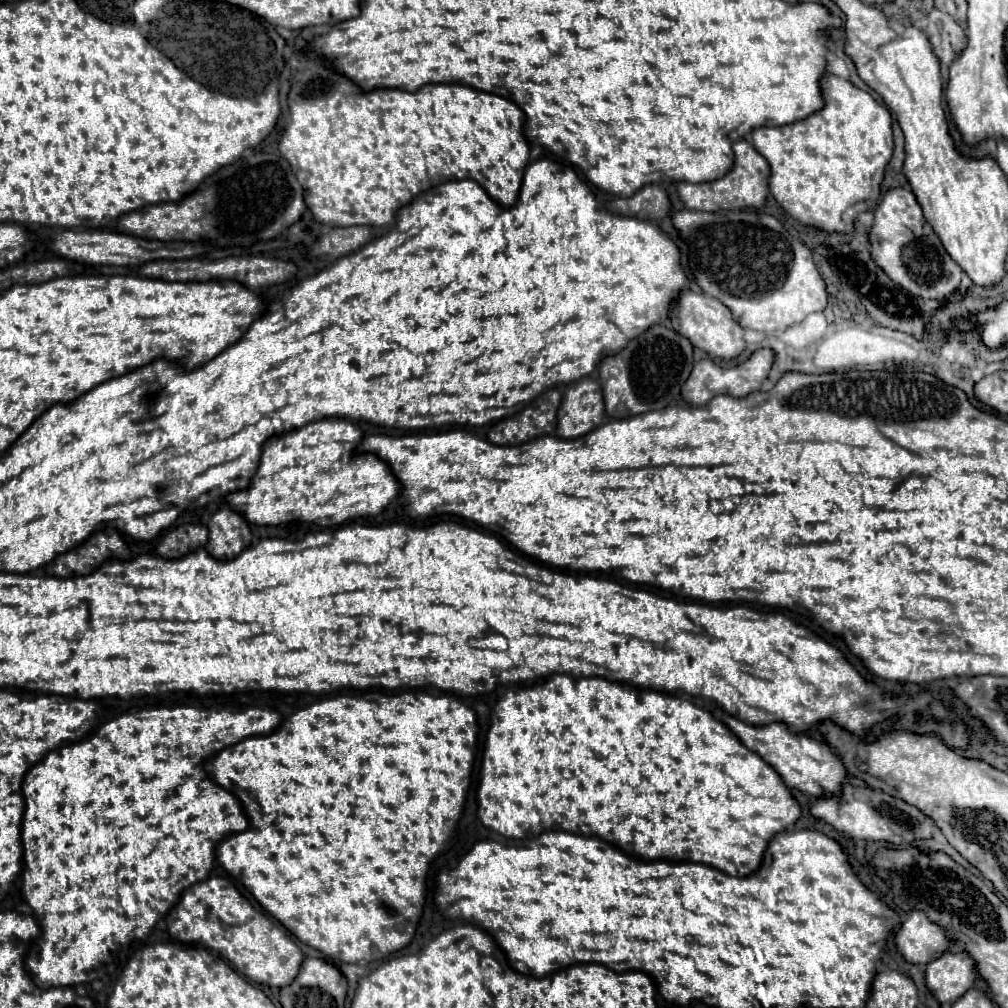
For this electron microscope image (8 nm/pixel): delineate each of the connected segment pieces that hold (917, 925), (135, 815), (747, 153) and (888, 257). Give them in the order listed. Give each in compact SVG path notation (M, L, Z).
M913 910L897 930L895 944L907 962L927 964L939 958L953 944L953 940L949 940L943 926L929 922L925 912Z
M175 704L175 706L155 706L155 708L141 708L137 714L123 714L111 722L105 722L99 726L89 738L53 750L35 764L23 780L23 798L25 798L25 814L23 814L23 826L21 826L21 840L23 840L23 858L25 858L25 870L23 870L23 896L27 904L33 908L35 918L39 922L39 936L31 942L25 968L31 976L31 980L39 988L53 988L53 986L77 986L89 982L91 972L107 968L117 964L117 970L125 964L131 950L137 950L133 942L143 940L157 920L161 920L179 900L181 894L193 886L193 882L201 882L209 876L213 862L215 862L215 850L219 842L231 834L245 832L249 828L249 818L245 810L241 810L241 802L237 802L235 794L227 792L223 786L217 786L217 782L207 782L209 774L205 770L205 762L213 756L217 756L221 750L251 738L251 736L265 736L271 734L279 724L283 716L273 706L239 706L239 704L217 704L217 706L193 706L193 704Z
M747 140L733 142L733 152L735 152L733 168L723 178L701 184L687 184L687 182L677 184L677 194L685 204L685 208L713 212L713 210L735 210L735 208L737 210L759 208L765 204L765 198L769 194L769 164Z
M891 188L891 190L887 190L883 200L879 202L879 206L875 208L873 216L875 216L873 228L869 232L871 258L897 286L911 292L913 296L919 296L919 298L925 298L925 300L939 300L939 302L945 300L947 296L951 296L959 288L961 266L947 254L947 250L943 248L939 236L925 222L923 210L921 210L919 202L915 200L915 196L909 188Z

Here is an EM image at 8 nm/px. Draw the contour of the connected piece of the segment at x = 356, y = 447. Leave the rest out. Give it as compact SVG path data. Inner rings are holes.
M327 418L327 420L311 422L303 428L285 432L281 436L273 436L265 442L259 470L253 476L255 478L253 484L247 490L229 494L227 500L239 514L247 518L247 522L259 526L275 526L283 522L303 520L323 528L333 528L353 518L377 516L383 512L383 508L389 502L397 500L401 486L393 476L391 468L379 456L361 450L361 440L363 440L361 428L343 418L339 420Z

